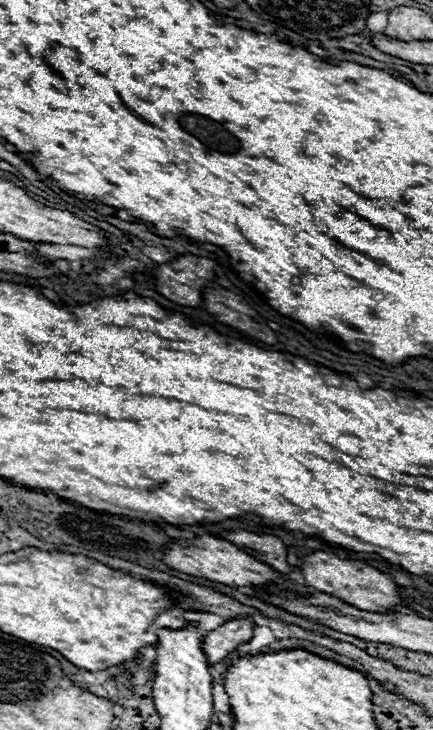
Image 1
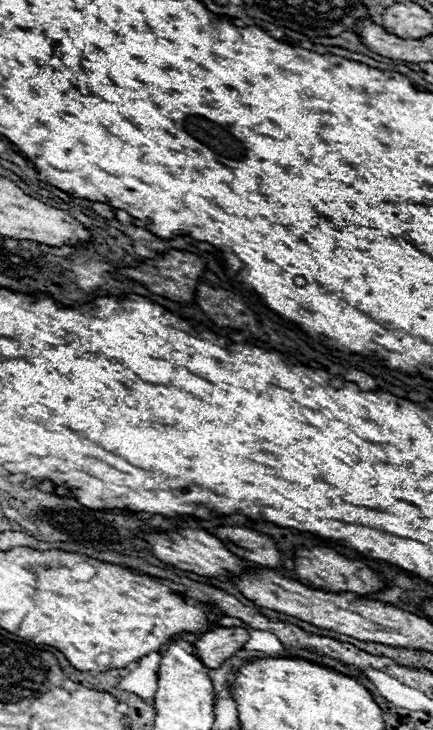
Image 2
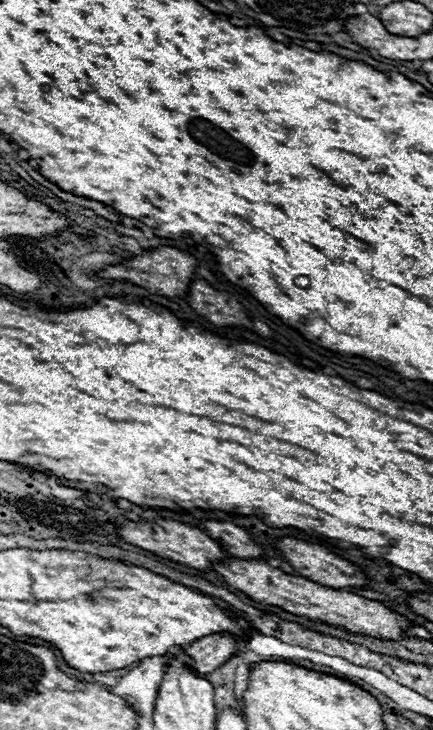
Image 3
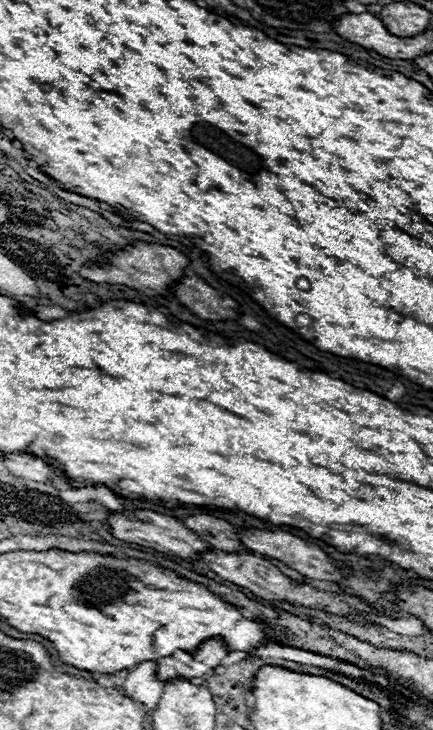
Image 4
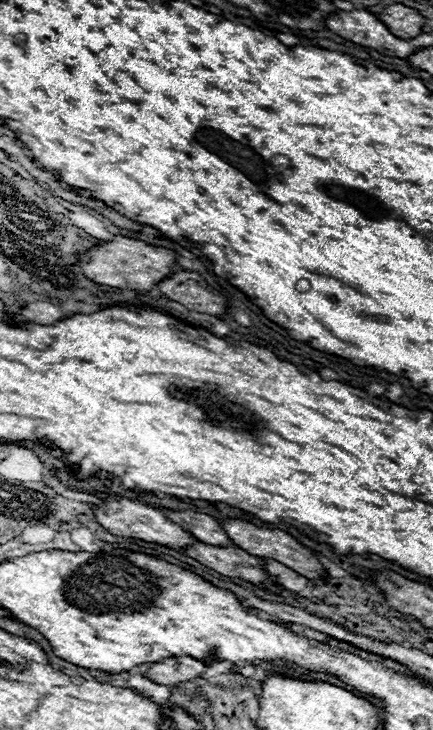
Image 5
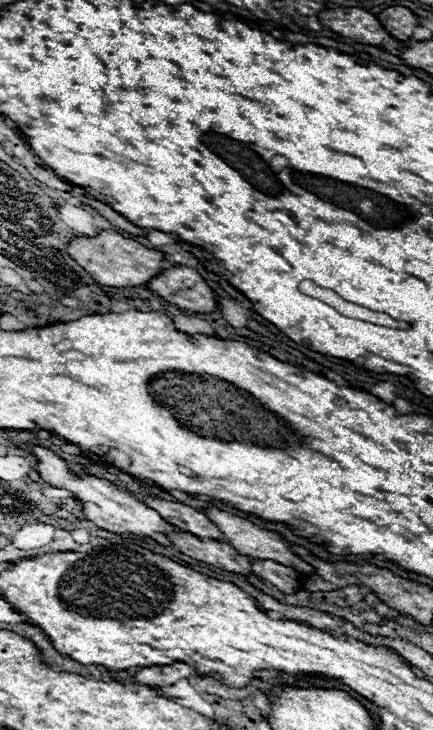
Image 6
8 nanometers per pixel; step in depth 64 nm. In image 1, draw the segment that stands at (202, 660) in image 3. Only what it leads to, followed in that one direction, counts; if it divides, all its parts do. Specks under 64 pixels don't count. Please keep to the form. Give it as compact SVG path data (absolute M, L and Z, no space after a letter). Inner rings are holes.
M234 618L224 626L218 626L216 630L208 632L202 642L206 660L210 664L216 664L226 656L230 656L240 644L252 638L252 628L254 628L254 622L250 618Z

